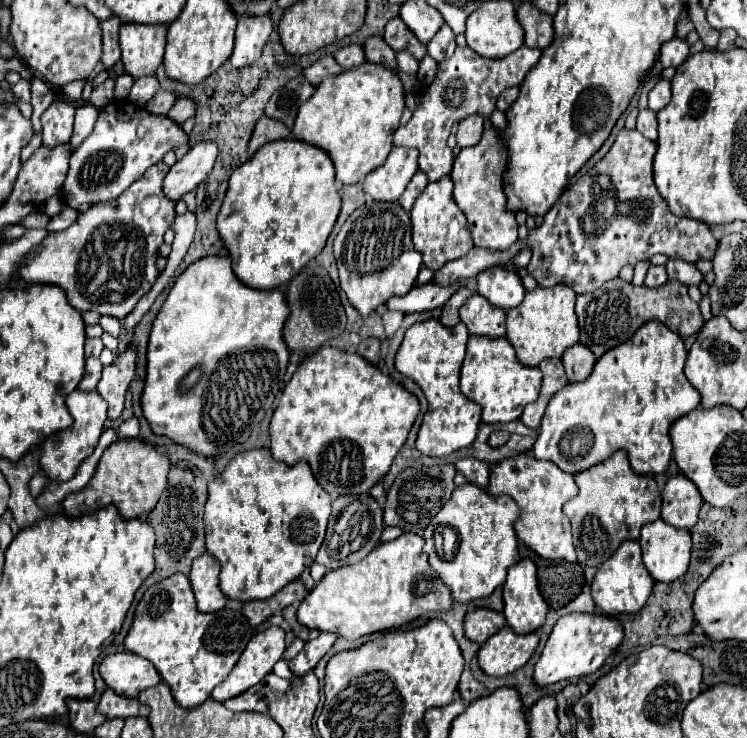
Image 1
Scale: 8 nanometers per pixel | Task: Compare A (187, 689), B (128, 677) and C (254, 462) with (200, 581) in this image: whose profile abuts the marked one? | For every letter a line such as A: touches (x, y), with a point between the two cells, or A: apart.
A: touches (195, 599)
B: apart
C: touches (219, 573)

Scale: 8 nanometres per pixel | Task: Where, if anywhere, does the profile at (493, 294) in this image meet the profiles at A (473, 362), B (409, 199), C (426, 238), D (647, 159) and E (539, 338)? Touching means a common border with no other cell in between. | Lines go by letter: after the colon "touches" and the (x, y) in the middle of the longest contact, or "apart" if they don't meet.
A: apart
B: apart
C: apart
D: touches (489, 267)
E: touches (518, 304)

